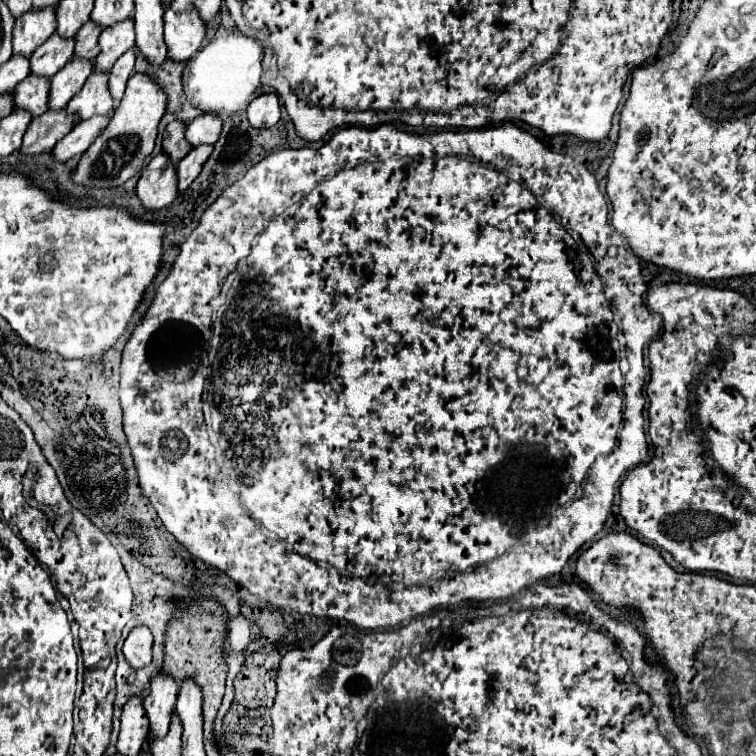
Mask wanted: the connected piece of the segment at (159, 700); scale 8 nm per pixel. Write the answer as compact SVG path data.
M159 672L151 676L151 692L145 698L145 710L151 720L151 738L165 736L169 730L171 712L177 700L179 684L171 680L171 676Z

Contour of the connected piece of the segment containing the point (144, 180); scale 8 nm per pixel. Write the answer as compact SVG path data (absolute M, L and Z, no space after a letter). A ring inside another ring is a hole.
M161 152L141 172L137 182L137 196L145 208L159 210L169 206L177 194L177 168L169 162L169 156Z

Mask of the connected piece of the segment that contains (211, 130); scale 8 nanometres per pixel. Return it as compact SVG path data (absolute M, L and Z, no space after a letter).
M207 112L207 114L201 114L199 118L195 118L189 124L185 134L187 134L187 140L193 146L199 146L199 144L215 144L219 140L221 126L223 126L223 120L217 114Z

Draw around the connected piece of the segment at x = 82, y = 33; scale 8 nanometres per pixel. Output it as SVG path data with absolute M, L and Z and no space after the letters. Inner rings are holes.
M89 20L87 24L83 24L83 28L79 28L79 32L75 36L77 44L75 44L75 54L73 56L95 60L95 56L99 54L99 44L97 44L99 34L101 34L101 30L95 22Z

